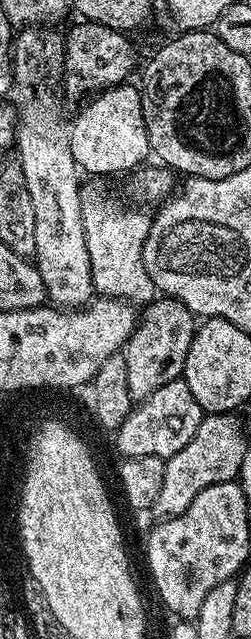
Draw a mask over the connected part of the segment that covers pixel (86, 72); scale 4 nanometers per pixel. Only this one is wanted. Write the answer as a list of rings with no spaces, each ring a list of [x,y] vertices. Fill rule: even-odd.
[[[81,21],[72,31],[67,31],[64,39],[64,73],[62,90],[72,98],[83,94],[95,95],[112,86],[129,81],[132,69],[136,66],[136,50],[127,33],[123,30],[111,30],[93,22]]]

